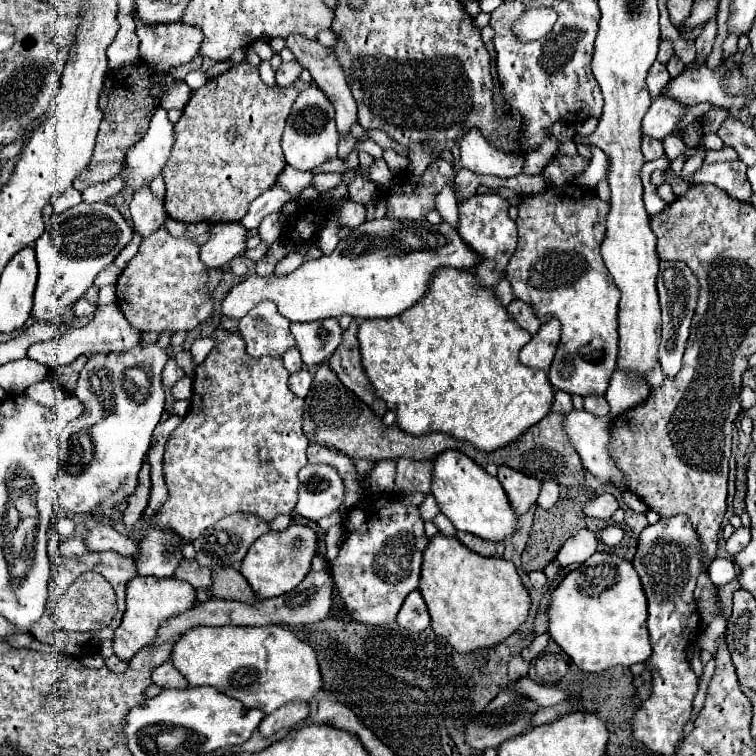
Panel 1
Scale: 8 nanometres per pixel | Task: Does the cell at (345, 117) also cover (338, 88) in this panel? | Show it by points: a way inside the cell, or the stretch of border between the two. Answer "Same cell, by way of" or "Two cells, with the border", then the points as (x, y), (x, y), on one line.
Same cell, by way of (343, 114)

